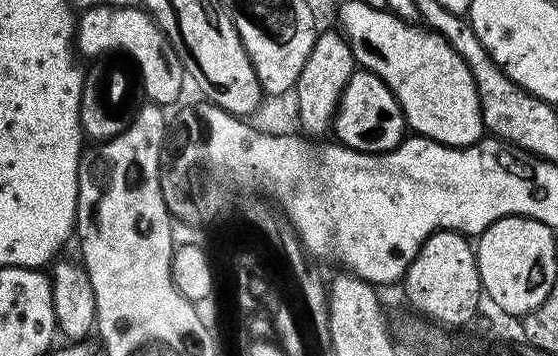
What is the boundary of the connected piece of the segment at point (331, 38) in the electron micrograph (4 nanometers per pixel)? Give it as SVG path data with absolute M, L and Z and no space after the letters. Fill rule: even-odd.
M338 29L327 30L318 35L309 52L309 60L305 60L305 68L301 68L301 76L295 81L293 89L297 92L300 104L300 124L308 135L328 133L329 123L334 119L339 108L339 97L343 94L345 84L349 84L351 75L355 73L357 63L351 45Z

